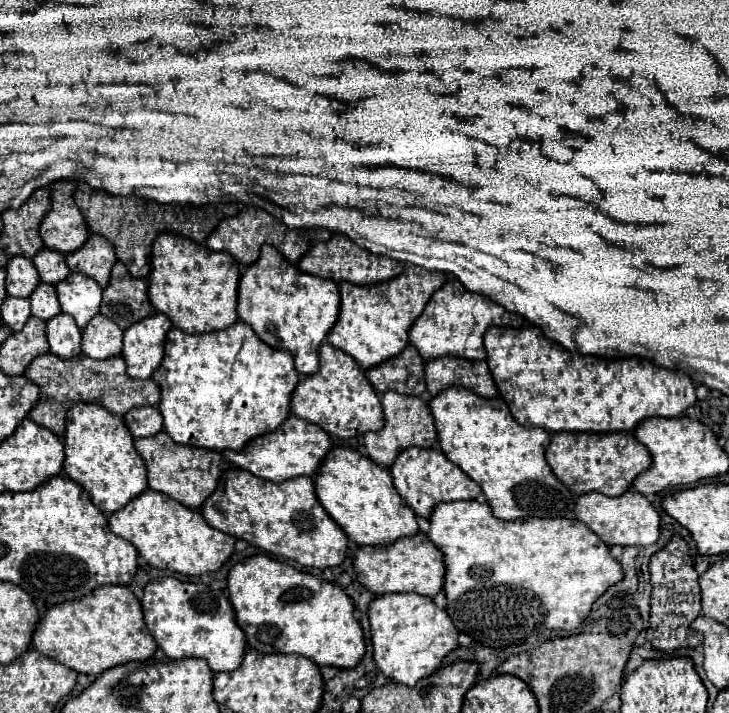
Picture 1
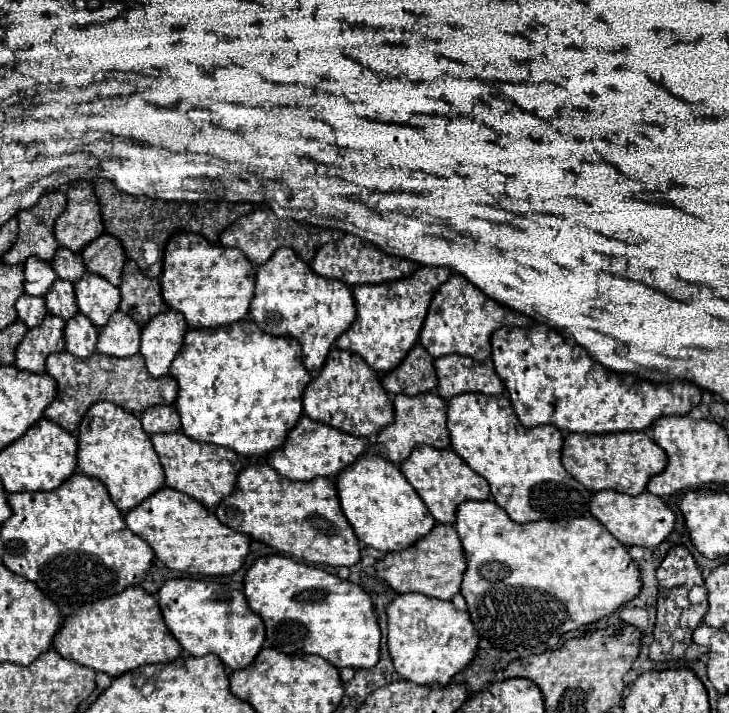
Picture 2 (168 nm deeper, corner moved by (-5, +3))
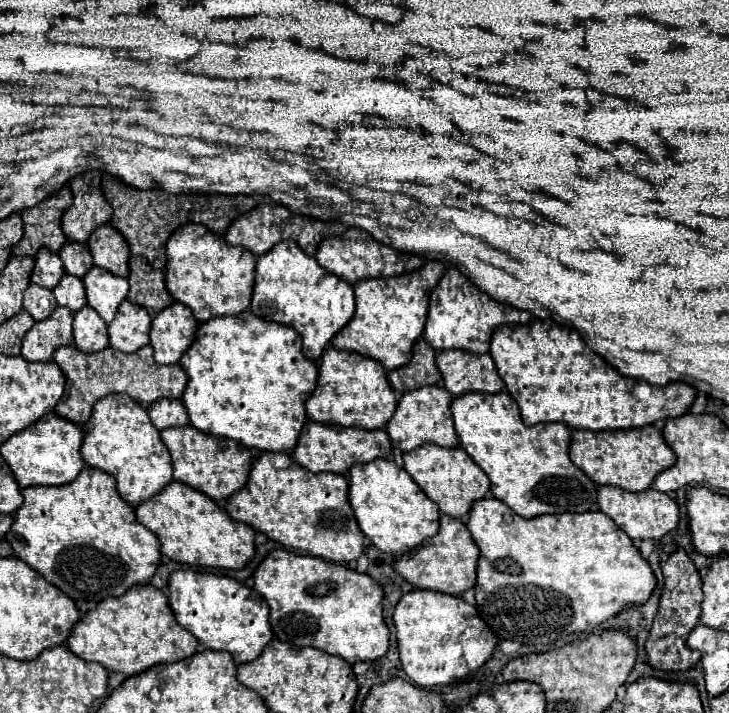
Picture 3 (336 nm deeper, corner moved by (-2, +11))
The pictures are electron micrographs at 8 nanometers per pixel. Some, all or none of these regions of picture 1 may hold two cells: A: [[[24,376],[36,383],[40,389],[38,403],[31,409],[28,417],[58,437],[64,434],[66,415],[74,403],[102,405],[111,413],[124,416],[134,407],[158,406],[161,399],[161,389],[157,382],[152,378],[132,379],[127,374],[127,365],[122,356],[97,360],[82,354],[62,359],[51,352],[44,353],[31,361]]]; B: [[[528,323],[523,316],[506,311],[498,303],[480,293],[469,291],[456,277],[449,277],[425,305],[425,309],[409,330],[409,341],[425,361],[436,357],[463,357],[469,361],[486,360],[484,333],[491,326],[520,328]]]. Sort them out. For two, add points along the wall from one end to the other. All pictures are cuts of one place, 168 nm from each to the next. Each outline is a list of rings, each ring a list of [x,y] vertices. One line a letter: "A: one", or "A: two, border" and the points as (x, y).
A: one
B: one

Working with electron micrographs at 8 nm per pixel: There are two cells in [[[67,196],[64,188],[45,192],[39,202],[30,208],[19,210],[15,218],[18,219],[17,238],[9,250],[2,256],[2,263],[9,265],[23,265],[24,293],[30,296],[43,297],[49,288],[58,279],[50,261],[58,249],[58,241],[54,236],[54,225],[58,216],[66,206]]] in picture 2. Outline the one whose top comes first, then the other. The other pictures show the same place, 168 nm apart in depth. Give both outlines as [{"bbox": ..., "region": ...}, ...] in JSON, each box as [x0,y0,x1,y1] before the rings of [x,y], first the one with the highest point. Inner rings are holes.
[{"bbox":[2,188,67,265],"region":[[[64,188],[45,192],[41,196],[39,202],[30,208],[19,210],[15,218],[18,219],[17,238],[10,246],[9,250],[2,256],[2,263],[9,265],[23,265],[23,261],[30,256],[38,256],[42,260],[52,261],[56,249],[58,249],[58,241],[54,236],[54,225],[58,216],[62,214],[66,206],[67,196]]]},{"bbox":[23,256,58,297],"region":[[[30,256],[23,261],[24,293],[30,296],[43,297],[58,279],[50,261],[42,260],[38,256]]]}]

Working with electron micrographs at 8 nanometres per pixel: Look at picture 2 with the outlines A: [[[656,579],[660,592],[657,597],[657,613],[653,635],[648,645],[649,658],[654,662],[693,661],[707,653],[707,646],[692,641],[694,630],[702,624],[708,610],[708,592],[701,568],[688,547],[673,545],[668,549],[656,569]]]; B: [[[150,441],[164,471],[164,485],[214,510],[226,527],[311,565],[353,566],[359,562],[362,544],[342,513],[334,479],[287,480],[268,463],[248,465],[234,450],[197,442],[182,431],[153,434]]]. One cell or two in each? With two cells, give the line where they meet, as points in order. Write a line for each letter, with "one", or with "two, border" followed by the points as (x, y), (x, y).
A: one
B: two, border (246, 464), (237, 474), (233, 489), (214, 509)

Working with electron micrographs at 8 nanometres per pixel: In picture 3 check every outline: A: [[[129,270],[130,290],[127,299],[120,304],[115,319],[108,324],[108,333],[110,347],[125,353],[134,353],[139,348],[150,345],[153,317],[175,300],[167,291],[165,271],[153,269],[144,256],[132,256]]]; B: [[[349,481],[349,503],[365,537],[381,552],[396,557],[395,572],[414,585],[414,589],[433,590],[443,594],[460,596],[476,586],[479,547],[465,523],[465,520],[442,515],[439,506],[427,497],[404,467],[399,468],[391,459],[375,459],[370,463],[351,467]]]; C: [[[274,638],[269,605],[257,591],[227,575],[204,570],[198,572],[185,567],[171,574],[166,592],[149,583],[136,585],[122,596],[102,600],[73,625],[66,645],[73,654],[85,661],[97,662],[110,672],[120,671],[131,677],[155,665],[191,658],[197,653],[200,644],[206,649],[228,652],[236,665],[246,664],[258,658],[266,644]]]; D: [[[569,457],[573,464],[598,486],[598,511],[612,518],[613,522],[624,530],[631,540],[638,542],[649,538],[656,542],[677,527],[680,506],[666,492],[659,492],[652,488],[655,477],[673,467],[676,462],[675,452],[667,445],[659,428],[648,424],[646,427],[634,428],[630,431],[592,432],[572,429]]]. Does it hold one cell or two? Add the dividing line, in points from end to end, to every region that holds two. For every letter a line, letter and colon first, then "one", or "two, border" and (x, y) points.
A: two, border (127, 299), (141, 305), (152, 317)
B: two, border (441, 514), (439, 516), (438, 532), (397, 558)
C: two, border (166, 591), (167, 601), (176, 621), (200, 643)
D: two, border (598, 487), (603, 484), (617, 485), (634, 492), (640, 492), (651, 487)

